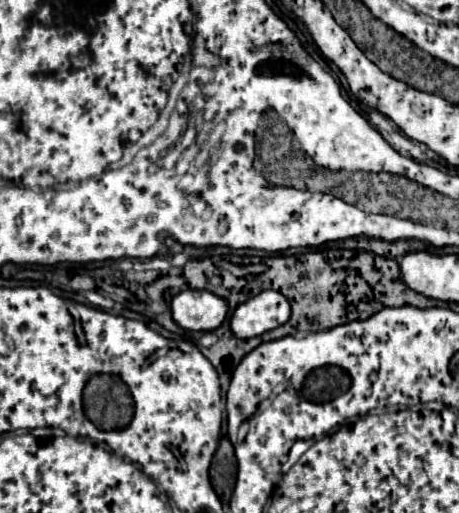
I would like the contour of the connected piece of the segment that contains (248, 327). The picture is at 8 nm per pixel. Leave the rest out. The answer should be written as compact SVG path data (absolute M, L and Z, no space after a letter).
M262 290L260 294L236 306L230 318L230 330L236 338L246 340L282 326L288 318L288 300L276 290Z

